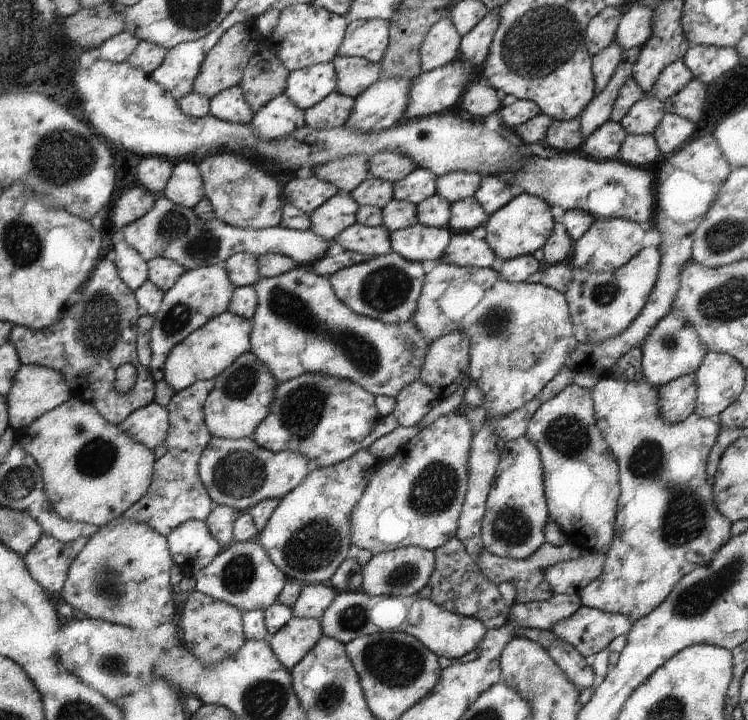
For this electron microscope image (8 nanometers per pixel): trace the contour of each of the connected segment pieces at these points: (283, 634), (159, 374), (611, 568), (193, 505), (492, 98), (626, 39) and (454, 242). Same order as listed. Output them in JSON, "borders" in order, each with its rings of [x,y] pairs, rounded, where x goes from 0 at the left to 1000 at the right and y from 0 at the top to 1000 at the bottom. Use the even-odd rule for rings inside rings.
{"borders":[[[[390,857],[356,890],[374,922],[388,932],[422,897],[430,882],[428,860]]],[[[281,368],[250,375],[235,394],[219,407],[214,431],[205,436],[206,453],[201,461],[203,497],[198,513],[206,531],[219,525],[221,500],[233,481],[241,478],[259,458],[270,456],[278,444],[305,432],[314,399],[302,376],[293,368]]],[[[809,519],[803,526],[799,526],[794,539],[790,540],[790,546],[797,589],[803,597],[805,608],[810,613],[816,628],[818,628],[821,636],[824,636],[824,644],[826,644],[829,657],[829,689],[825,700],[821,747],[818,747],[813,767],[809,768],[805,794],[799,799],[797,806],[793,806],[783,817],[778,818],[774,829],[778,843],[799,846],[802,850],[809,850],[810,853],[834,853],[834,856],[840,856],[840,858],[848,864],[856,861],[856,858],[865,854],[868,850],[872,850],[881,839],[885,839],[885,835],[890,833],[890,829],[898,822],[901,813],[906,811],[906,807],[912,806],[921,794],[925,794],[928,789],[949,783],[949,779],[957,772],[957,767],[979,746],[979,726],[973,719],[968,719],[964,711],[957,708],[957,700],[955,700],[955,690],[952,689],[953,668],[951,664],[947,664],[947,658],[944,658],[947,632],[957,614],[957,608],[960,608],[964,594],[956,581],[939,581],[930,574],[925,574],[921,579],[917,579],[917,583],[906,588],[890,586],[882,576],[880,567],[880,542],[864,529],[862,525],[858,525],[856,531],[837,531],[837,528],[826,528],[820,524],[813,524]]],[[[265,528],[251,539],[234,544],[223,564],[226,593],[222,607],[222,631],[205,644],[201,678],[182,700],[160,719],[184,722],[198,728],[211,742],[225,744],[233,733],[249,724],[274,725],[287,704],[266,663],[266,639],[285,604],[273,589],[273,560],[286,539],[286,528]]],[[[642,107],[626,114],[618,131],[619,158],[632,167],[646,167],[670,150],[663,125]]],[[[846,4],[840,17],[830,22],[822,44],[821,61],[840,69],[856,67],[869,53],[872,13],[865,4]]],[[[606,324],[588,365],[616,371],[655,372],[663,354],[650,332],[636,332],[631,324]]]]}

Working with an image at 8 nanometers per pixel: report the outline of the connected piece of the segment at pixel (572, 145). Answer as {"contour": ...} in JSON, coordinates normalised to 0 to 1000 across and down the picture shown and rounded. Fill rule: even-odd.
{"contour":[[[773,164],[761,168],[746,168],[738,165],[738,172],[730,183],[727,197],[721,200],[725,204],[734,204],[745,213],[767,213],[778,200],[778,183],[775,183],[775,169]]]}

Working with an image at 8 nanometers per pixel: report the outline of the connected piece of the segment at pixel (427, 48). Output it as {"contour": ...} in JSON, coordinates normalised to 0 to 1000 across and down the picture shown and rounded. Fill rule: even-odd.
{"contour":[[[600,24],[590,25],[570,47],[561,63],[566,100],[596,92],[614,79],[616,50]]]}

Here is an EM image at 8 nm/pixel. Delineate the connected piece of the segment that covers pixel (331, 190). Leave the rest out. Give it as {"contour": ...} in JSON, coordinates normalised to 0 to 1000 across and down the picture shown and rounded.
{"contour":[[[414,239],[408,247],[398,243],[377,263],[380,278],[412,299],[452,267],[447,256],[428,250]]]}

